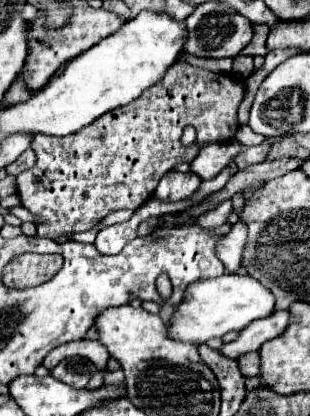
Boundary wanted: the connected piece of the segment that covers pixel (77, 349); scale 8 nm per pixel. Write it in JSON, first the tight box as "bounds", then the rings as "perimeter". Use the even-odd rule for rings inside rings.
{"bounds":[44,341,110,369],"perimeter":[[[78,341],[78,343],[66,343],[66,345],[60,345],[56,349],[52,349],[46,357],[44,357],[44,367],[46,369],[52,369],[54,365],[58,365],[62,359],[66,357],[74,357],[74,355],[82,355],[82,357],[88,357],[98,369],[106,369],[106,363],[110,359],[106,347],[100,343],[100,341]]]}

